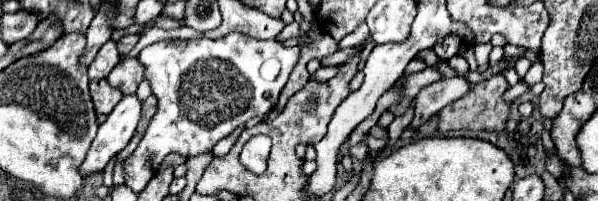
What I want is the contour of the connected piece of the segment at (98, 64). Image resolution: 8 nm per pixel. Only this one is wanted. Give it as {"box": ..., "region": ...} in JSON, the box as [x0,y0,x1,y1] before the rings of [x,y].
{"box":[88,41,120,79],"region":[[[108,41],[102,45],[102,49],[98,51],[96,59],[92,61],[92,65],[88,67],[88,75],[90,79],[104,79],[120,61],[120,55],[116,51],[116,43]]]}

